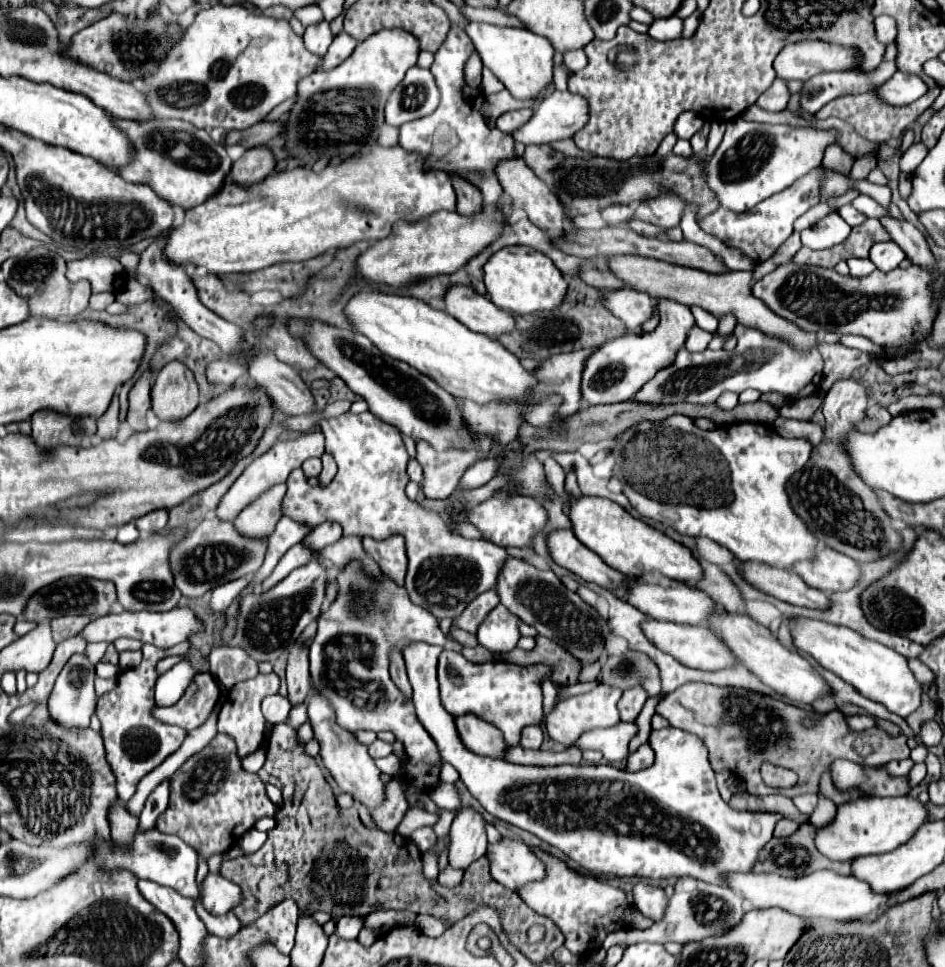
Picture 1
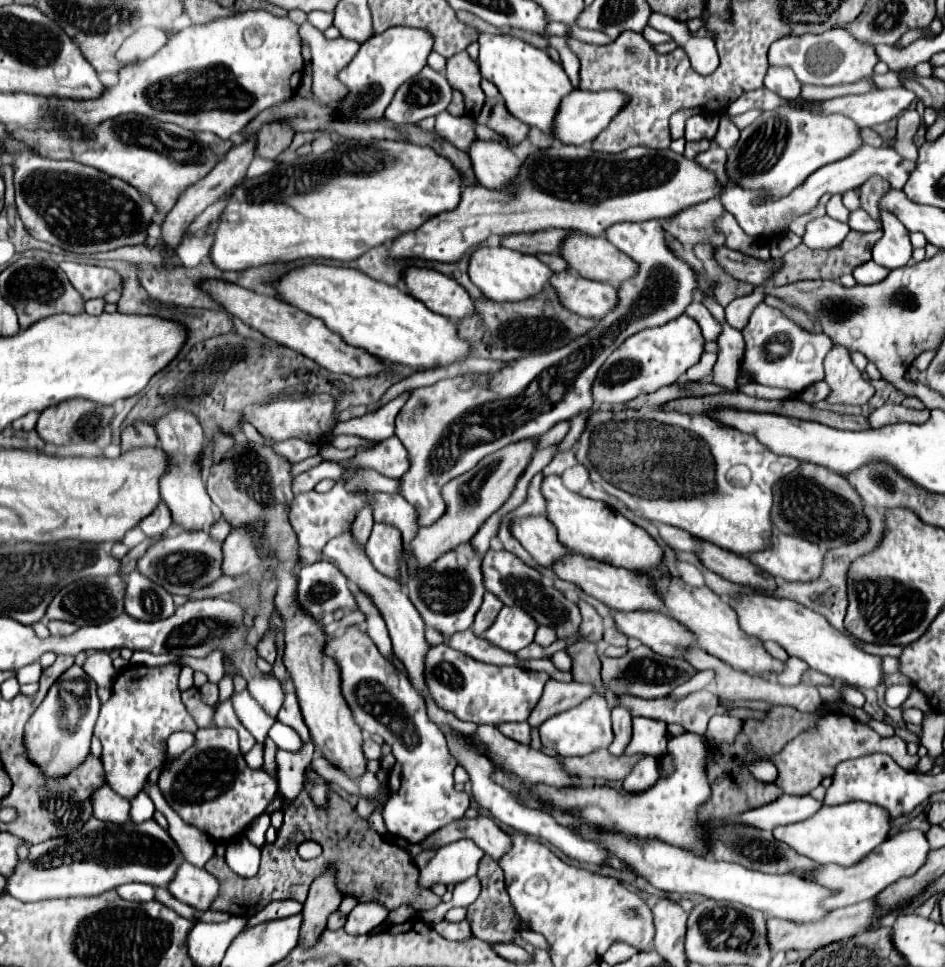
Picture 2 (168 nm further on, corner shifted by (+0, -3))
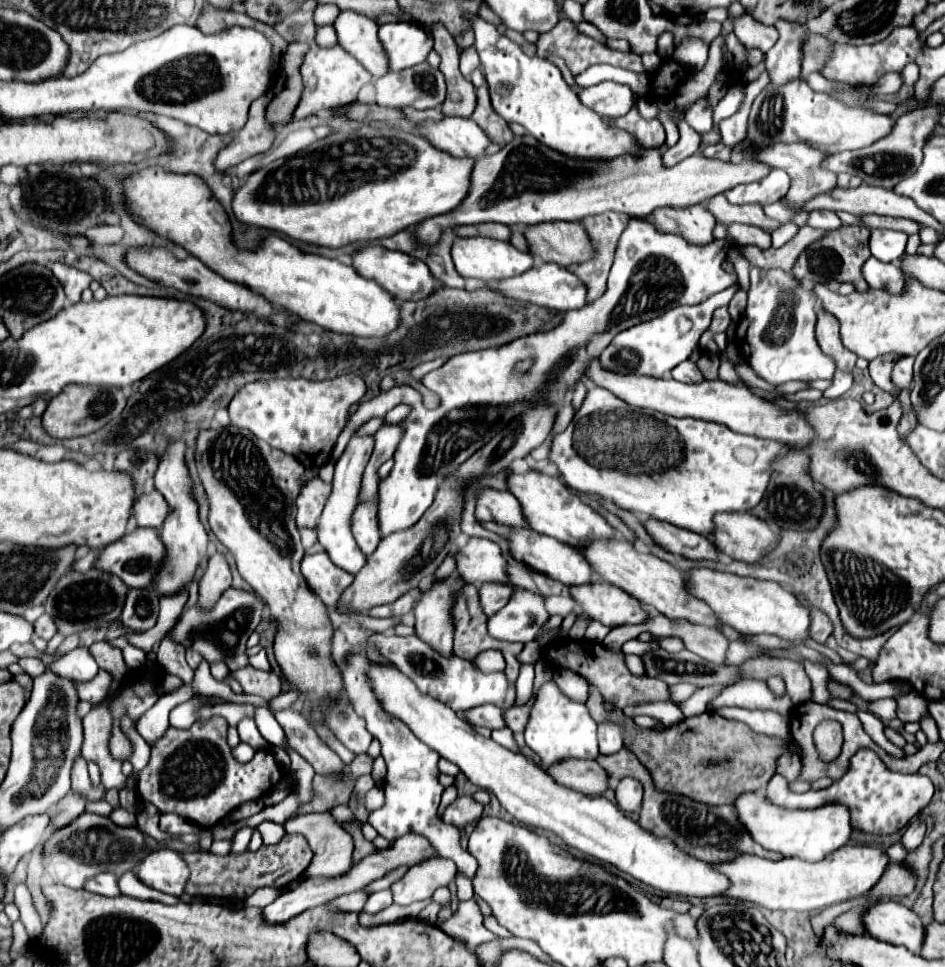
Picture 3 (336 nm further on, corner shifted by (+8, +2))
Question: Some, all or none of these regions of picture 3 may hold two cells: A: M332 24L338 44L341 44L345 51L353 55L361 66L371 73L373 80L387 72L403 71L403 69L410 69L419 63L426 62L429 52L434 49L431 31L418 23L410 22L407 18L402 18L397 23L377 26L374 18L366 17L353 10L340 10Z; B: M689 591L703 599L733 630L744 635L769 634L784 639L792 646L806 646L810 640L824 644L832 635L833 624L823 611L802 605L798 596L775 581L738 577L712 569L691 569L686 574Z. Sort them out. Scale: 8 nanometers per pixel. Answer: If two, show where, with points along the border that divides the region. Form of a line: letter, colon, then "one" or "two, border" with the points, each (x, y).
A: two, border (379, 26), (377, 37), (387, 62), (388, 71)
B: two, border (808, 608), (807, 610), (811, 618), (809, 634), (812, 639)

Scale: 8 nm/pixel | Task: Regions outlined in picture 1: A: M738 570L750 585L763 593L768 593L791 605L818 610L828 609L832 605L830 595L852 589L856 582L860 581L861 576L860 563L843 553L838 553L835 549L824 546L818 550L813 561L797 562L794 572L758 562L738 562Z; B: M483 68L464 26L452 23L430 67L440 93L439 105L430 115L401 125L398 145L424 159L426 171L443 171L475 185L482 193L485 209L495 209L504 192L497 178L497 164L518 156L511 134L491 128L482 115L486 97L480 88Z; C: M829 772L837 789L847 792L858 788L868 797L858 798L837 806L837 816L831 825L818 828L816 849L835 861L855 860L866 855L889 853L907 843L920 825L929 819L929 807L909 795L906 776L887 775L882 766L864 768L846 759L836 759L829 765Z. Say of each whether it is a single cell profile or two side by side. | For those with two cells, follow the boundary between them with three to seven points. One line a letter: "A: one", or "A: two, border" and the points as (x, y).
A: two, border (794, 572), (810, 586), (822, 590), (829, 596)
B: two, border (474, 52), (467, 58), (464, 64), (463, 75), (464, 80), (468, 84), (479, 88)
C: two, border (908, 794), (870, 795), (868, 797)

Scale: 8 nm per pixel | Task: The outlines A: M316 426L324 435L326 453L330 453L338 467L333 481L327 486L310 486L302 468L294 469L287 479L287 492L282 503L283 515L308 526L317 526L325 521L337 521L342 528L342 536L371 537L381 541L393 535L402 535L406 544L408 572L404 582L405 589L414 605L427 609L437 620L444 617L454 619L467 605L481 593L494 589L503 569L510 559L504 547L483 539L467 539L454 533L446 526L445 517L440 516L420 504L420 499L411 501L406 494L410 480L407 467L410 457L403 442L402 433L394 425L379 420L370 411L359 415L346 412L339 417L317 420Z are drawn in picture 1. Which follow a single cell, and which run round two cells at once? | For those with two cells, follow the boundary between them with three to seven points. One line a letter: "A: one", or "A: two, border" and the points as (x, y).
A: one

